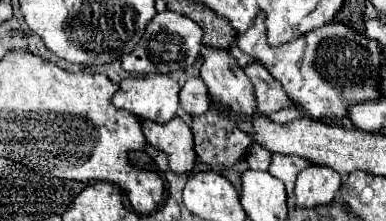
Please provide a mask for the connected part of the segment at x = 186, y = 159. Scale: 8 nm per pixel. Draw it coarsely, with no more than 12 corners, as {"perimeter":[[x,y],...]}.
{"perimeter":[[179,116],[143,120],[149,144],[179,174],[195,164],[193,134]]}

